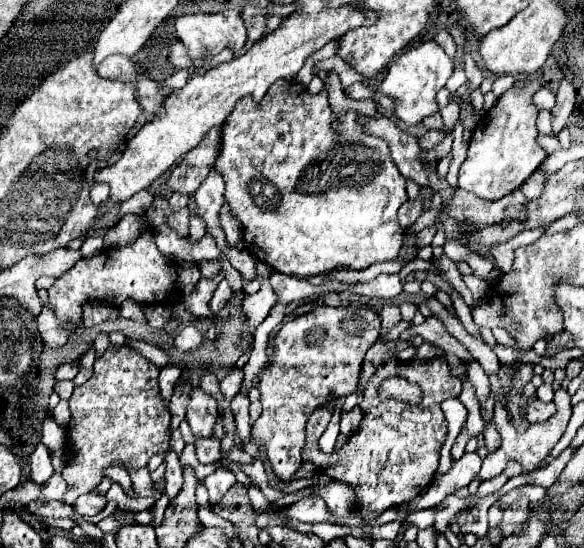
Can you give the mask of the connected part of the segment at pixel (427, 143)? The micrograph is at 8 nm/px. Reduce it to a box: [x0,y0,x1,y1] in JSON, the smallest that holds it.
[419,130,446,150]

